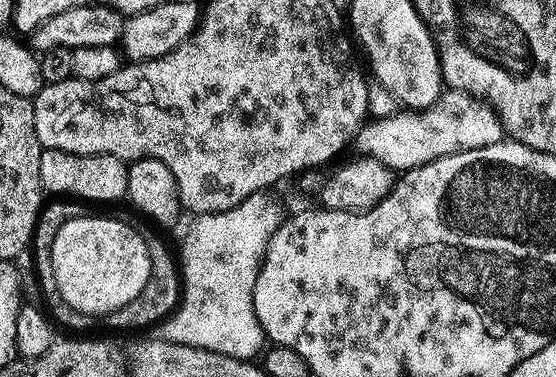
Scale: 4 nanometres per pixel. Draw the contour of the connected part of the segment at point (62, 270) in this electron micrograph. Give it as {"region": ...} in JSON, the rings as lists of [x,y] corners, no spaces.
{"region":[[[82,216],[67,220],[67,224],[59,228],[59,236],[55,236],[51,264],[63,301],[80,314],[94,316],[108,316],[135,300],[135,296],[143,292],[143,284],[147,284],[151,272],[143,234],[117,218]]]}

